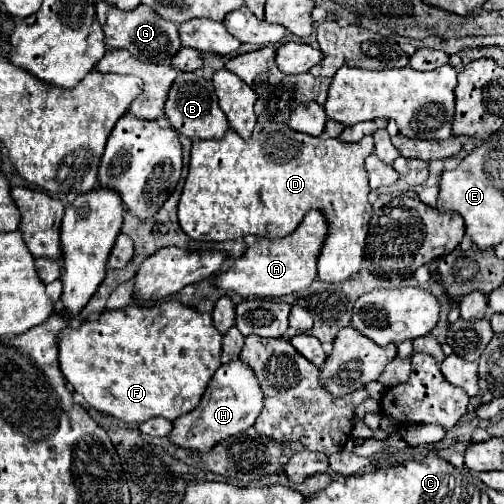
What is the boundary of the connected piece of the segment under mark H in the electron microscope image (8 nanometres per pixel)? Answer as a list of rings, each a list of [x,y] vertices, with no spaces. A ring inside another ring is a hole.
[[[242,360],[222,364],[216,370],[214,378],[210,380],[200,404],[192,412],[172,422],[172,432],[168,434],[168,440],[186,450],[206,452],[218,442],[224,442],[226,438],[236,436],[246,428],[250,428],[260,416],[262,406],[264,406],[264,398],[260,384],[254,378],[254,372]]]

